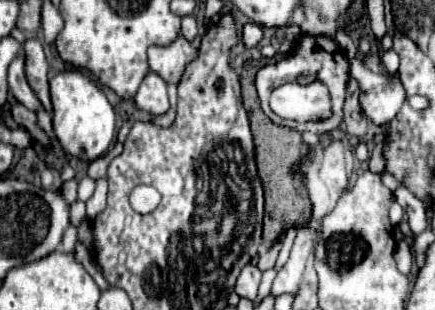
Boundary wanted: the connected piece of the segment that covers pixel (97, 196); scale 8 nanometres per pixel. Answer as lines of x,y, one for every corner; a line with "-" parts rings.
97,179
97,189
93,197
87,201
87,219
95,221
97,215
101,215
107,207
107,179

